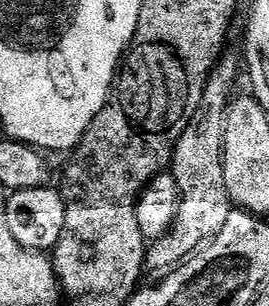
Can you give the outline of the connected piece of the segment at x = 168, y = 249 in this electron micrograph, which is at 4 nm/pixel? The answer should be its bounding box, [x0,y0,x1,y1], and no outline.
[144,58,236,277]

